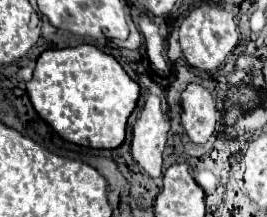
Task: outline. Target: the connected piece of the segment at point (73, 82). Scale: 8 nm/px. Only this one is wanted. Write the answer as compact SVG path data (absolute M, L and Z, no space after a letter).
M81 44L75 48L45 50L37 58L33 78L27 82L27 94L37 114L63 140L79 144L79 146L89 146L89 148L117 148L125 140L125 124L137 104L139 84L127 76L127 72L121 68L121 64L113 56L97 50L95 46Z

